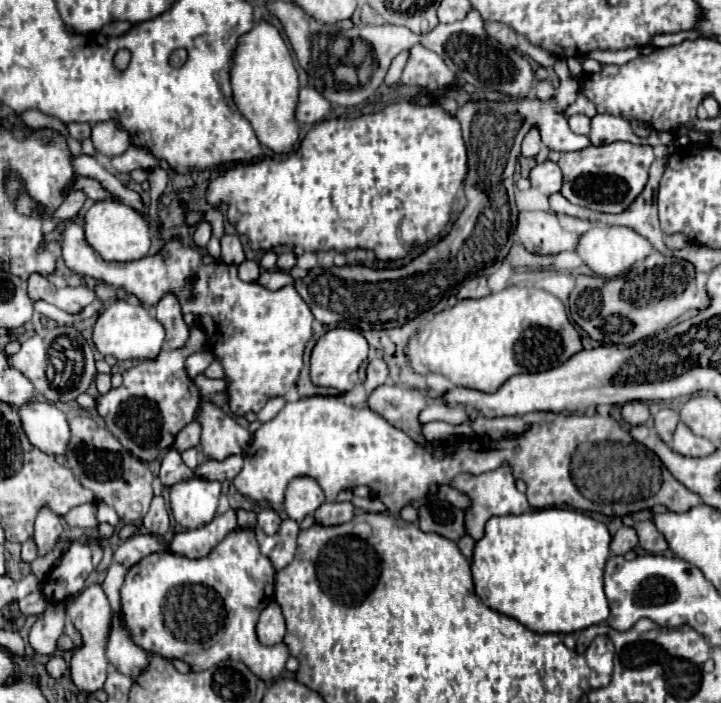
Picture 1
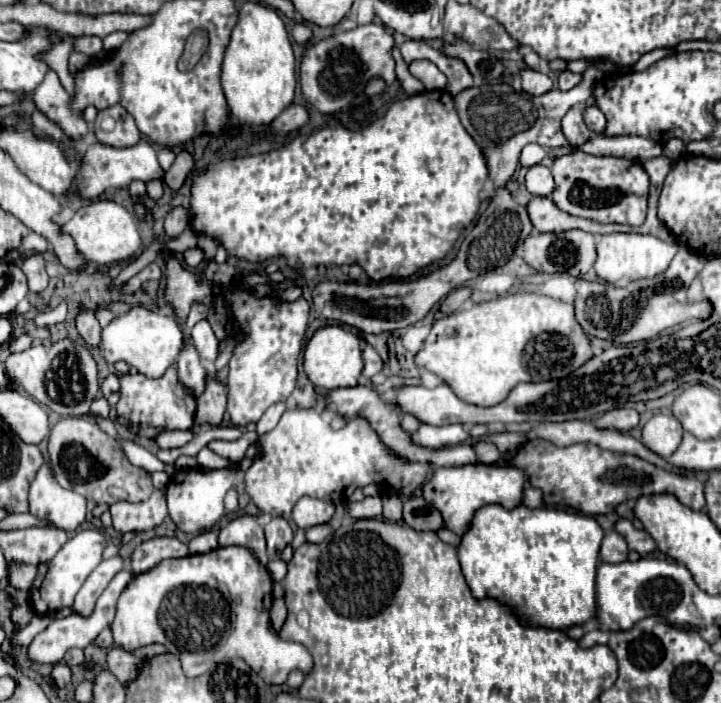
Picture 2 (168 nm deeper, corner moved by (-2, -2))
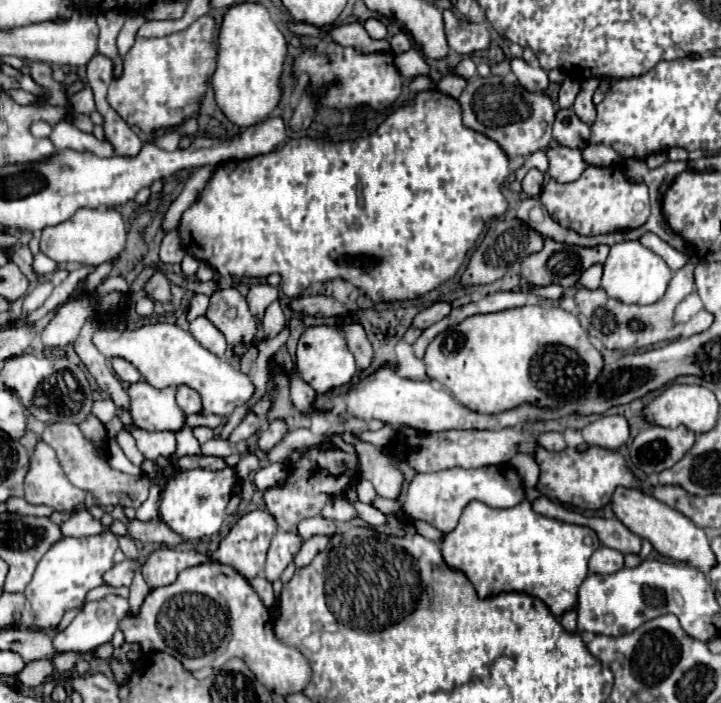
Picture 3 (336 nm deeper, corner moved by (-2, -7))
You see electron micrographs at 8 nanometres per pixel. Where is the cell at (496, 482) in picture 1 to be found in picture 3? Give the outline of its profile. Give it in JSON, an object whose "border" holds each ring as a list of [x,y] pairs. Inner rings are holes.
{"border":[[[492,465],[482,469],[454,467],[446,471],[436,471],[436,473],[418,473],[408,485],[404,511],[412,519],[426,521],[436,529],[440,529],[442,533],[448,533],[448,531],[454,531],[462,515],[462,509],[470,501],[482,501],[486,505],[508,509],[518,505],[522,499],[524,499],[524,485],[512,465]]]}

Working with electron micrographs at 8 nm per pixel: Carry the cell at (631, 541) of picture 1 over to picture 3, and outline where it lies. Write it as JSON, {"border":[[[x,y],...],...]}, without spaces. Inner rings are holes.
{"border":[[[600,545],[594,551],[588,567],[590,567],[590,573],[616,573],[624,567],[624,555],[616,549]]]}

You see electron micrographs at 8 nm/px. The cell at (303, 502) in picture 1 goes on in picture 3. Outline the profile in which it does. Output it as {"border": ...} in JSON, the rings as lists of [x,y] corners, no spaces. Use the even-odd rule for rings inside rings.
{"border":[[[310,517],[310,519],[302,519],[298,523],[298,533],[302,539],[310,539],[314,535],[334,535],[336,533],[336,525],[334,521],[326,519],[326,517]]]}

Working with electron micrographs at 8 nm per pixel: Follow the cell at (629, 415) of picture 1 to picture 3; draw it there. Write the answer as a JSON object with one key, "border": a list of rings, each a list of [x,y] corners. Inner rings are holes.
{"border":[[[608,415],[600,417],[598,421],[586,425],[582,435],[588,445],[598,445],[606,449],[622,447],[630,437],[630,425],[622,415]]]}

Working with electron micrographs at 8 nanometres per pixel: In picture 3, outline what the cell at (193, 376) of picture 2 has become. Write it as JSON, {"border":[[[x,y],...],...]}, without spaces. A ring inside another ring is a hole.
{"border":[[[180,385],[178,387],[178,391],[176,391],[176,403],[180,405],[180,409],[186,415],[192,415],[192,413],[200,413],[202,411],[200,395],[192,387],[188,387],[188,385]]]}

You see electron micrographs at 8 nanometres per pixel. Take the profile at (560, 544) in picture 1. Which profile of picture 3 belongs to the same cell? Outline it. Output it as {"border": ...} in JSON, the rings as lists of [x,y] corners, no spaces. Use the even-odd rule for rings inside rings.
{"border":[[[526,499],[510,509],[496,509],[488,507],[486,503],[472,501],[464,507],[458,527],[452,533],[448,533],[442,541],[444,561],[454,569],[464,571],[464,575],[470,579],[480,599],[496,597],[498,593],[504,591],[518,591],[532,597],[540,597],[550,607],[554,617],[560,617],[566,611],[574,609],[578,587],[588,575],[588,561],[596,549],[598,549],[598,537],[590,527],[538,515],[532,511],[530,501]]]}

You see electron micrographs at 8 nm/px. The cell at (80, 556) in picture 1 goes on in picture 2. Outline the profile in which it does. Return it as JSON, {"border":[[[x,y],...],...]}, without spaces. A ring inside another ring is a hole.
{"border":[[[80,530],[80,532],[76,532],[58,550],[58,554],[48,564],[44,564],[40,568],[40,572],[44,574],[42,582],[40,582],[40,586],[30,590],[30,604],[32,604],[34,612],[50,614],[50,612],[56,612],[56,610],[60,610],[64,606],[72,606],[74,604],[74,596],[82,588],[84,580],[100,564],[104,548],[106,548],[106,538],[100,532],[96,532],[96,530]]]}

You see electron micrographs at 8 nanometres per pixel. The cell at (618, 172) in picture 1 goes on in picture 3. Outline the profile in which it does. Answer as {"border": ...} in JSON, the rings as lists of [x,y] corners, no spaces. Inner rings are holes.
{"border":[[[586,167],[580,179],[572,183],[558,183],[550,179],[540,195],[550,217],[562,227],[580,235],[602,235],[624,229],[638,229],[650,217],[648,187],[644,183],[628,181],[620,167]]]}

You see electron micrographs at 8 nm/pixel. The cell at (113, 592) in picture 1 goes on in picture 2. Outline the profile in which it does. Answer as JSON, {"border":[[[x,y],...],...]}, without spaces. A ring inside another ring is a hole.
{"border":[[[122,570],[120,574],[116,574],[116,578],[108,584],[108,588],[100,594],[100,598],[96,600],[96,606],[92,610],[90,616],[82,618],[80,614],[72,614],[68,618],[54,618],[50,622],[50,626],[46,630],[42,630],[34,640],[32,644],[28,646],[28,658],[32,662],[38,662],[38,664],[56,664],[64,658],[64,654],[70,650],[70,648],[86,648],[90,644],[94,644],[94,640],[98,638],[98,634],[108,628],[114,620],[114,614],[116,614],[116,602],[118,602],[118,596],[122,594],[122,590],[128,586],[128,582],[132,580],[132,574],[128,570]]]}

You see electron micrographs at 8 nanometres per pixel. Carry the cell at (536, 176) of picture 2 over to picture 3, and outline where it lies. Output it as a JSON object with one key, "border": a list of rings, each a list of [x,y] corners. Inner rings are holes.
{"border":[[[530,169],[526,173],[526,177],[522,179],[522,191],[528,197],[538,197],[542,191],[542,183],[544,183],[544,175],[538,169]]]}

